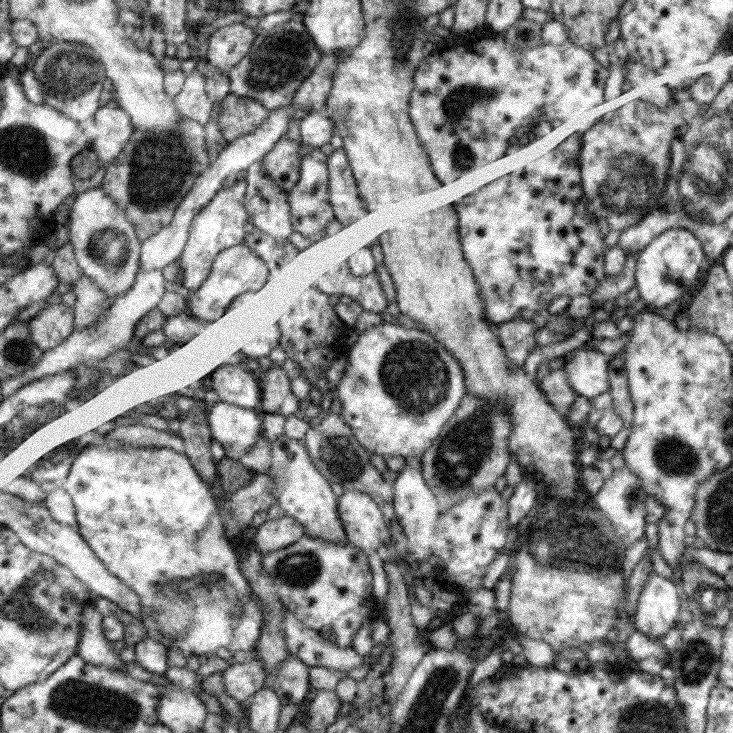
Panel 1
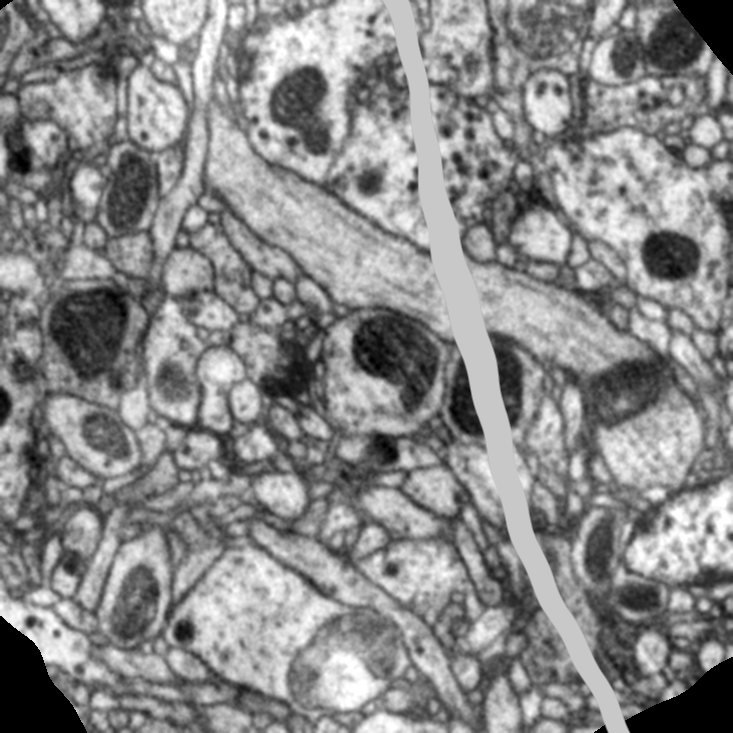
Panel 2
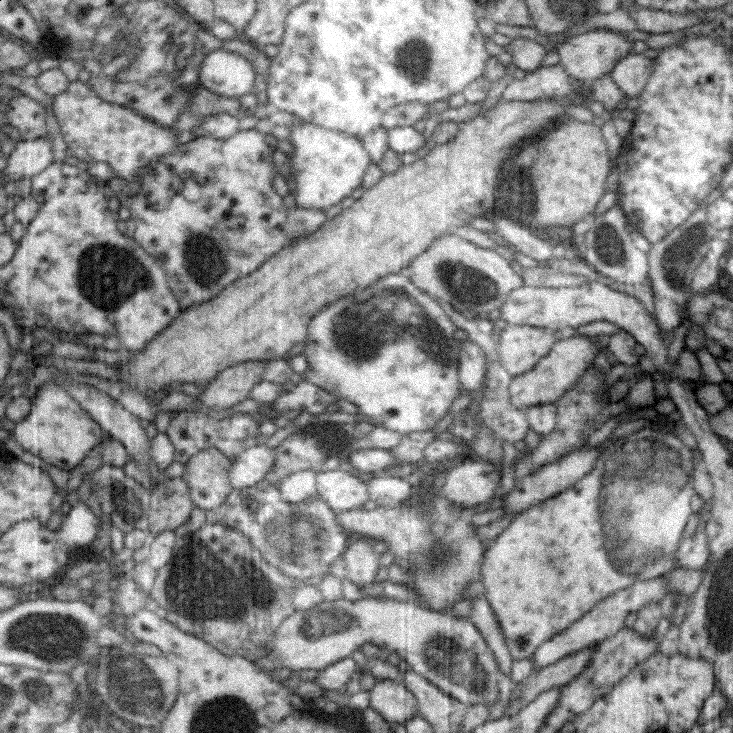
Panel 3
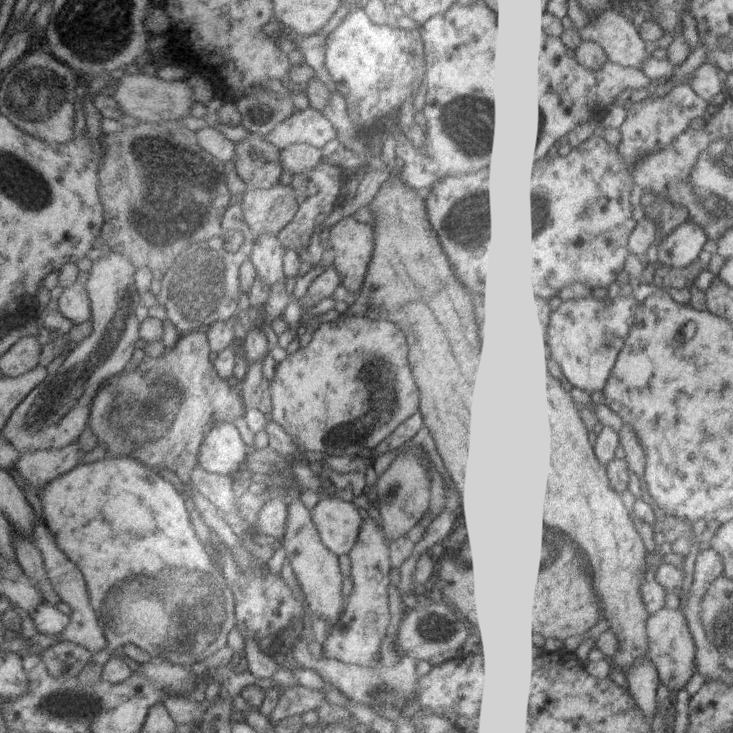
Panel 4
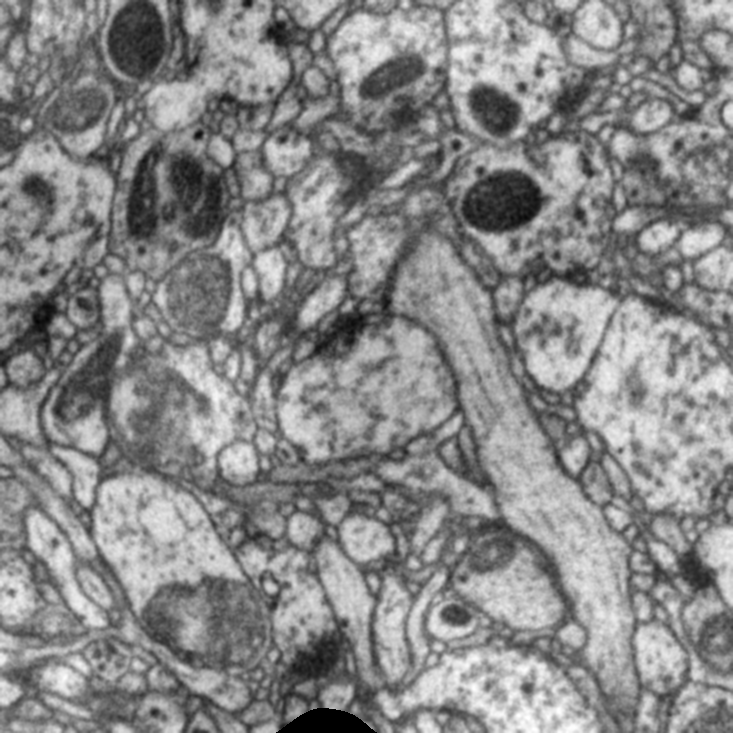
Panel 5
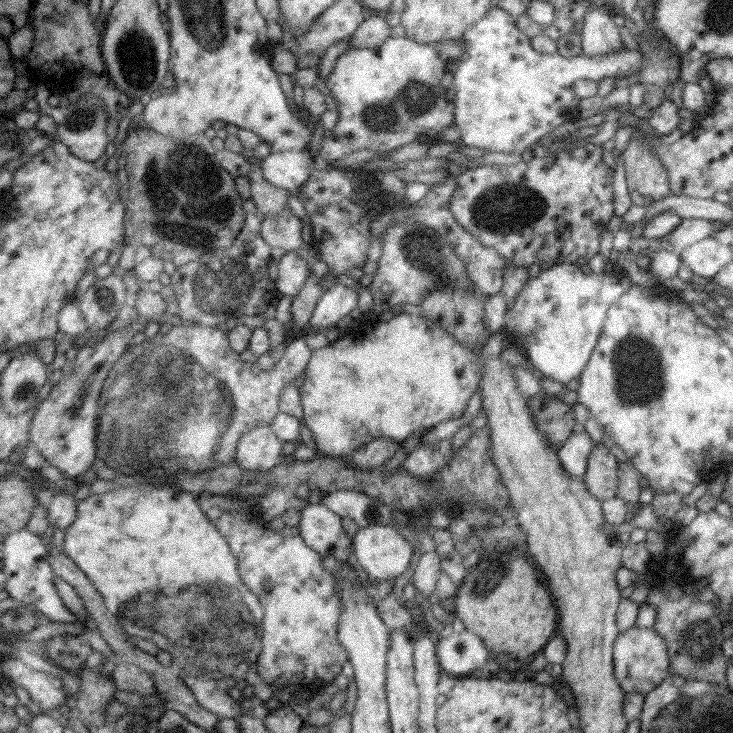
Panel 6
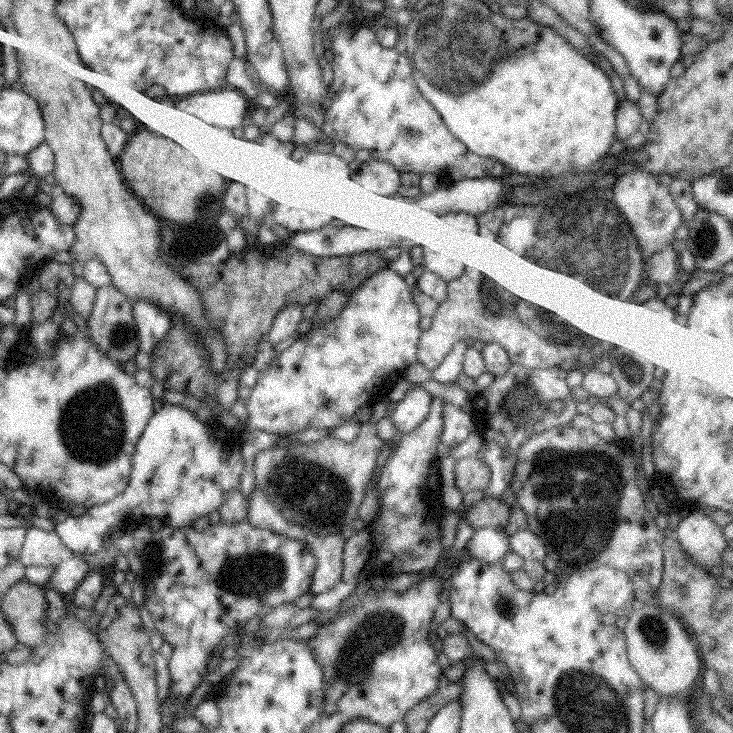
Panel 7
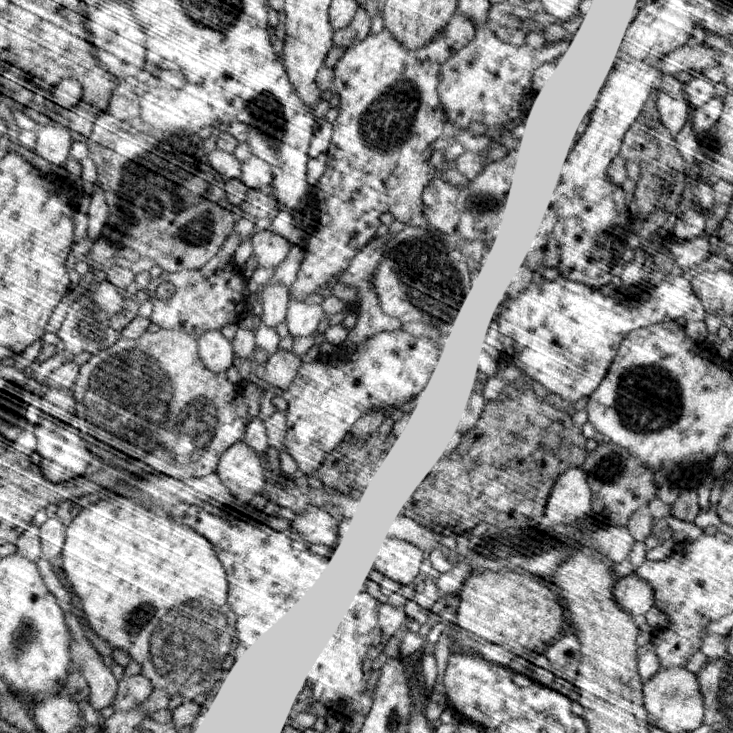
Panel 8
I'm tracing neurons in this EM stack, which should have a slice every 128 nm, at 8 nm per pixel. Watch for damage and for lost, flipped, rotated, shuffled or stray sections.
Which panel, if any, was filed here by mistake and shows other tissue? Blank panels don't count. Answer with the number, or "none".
none

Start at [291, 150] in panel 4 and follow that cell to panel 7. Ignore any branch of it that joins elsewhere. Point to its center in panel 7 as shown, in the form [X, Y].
[487, 546]

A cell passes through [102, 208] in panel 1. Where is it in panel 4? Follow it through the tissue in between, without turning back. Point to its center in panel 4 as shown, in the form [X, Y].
[54, 415]

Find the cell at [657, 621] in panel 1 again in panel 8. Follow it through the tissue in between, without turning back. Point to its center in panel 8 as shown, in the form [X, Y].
[674, 697]

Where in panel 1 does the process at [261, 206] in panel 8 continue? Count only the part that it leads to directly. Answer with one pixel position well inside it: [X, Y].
[238, 116]

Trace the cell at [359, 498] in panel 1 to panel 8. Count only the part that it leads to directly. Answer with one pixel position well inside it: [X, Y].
[400, 562]

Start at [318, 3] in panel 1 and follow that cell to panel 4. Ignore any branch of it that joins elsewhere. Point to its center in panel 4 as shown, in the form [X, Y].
[373, 69]

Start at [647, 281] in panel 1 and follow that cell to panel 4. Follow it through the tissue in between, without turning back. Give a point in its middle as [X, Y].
[681, 249]

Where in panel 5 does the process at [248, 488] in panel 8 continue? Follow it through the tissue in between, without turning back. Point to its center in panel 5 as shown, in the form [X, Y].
[239, 465]

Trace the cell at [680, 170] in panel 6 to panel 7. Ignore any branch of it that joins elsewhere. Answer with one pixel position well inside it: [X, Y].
[45, 699]

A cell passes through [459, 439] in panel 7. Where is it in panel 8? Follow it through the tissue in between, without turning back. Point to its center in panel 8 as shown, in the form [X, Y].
[275, 298]

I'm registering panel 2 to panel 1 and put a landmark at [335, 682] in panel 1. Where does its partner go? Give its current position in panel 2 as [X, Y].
[489, 637]

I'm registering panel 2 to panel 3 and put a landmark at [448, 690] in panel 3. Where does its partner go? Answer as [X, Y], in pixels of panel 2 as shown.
[111, 593]

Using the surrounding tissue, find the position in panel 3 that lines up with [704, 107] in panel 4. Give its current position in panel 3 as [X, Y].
[75, 85]

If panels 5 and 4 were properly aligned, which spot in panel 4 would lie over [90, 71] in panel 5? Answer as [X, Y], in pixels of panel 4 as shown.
[37, 61]

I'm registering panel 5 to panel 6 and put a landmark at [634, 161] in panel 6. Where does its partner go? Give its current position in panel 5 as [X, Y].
[629, 153]

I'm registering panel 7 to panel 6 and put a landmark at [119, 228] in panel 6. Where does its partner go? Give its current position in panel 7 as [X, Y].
[645, 452]

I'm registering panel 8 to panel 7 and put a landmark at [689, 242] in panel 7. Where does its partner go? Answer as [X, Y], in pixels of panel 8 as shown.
[27, 392]

